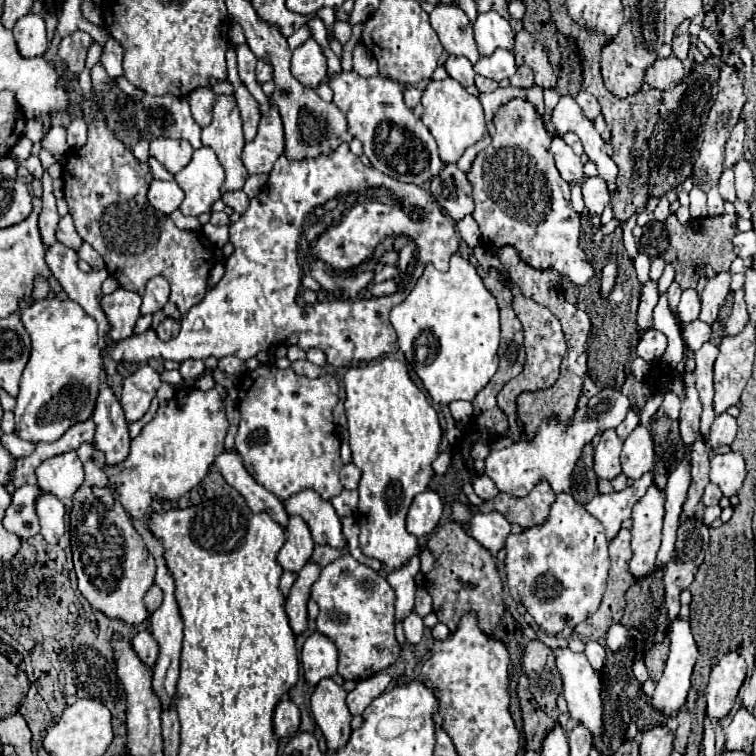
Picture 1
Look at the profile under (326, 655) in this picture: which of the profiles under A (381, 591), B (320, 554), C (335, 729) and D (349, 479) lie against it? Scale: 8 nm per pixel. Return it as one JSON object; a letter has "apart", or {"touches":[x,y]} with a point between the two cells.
{"A":{"touches":[333,644]},"B":"apart","C":{"touches":[320,680]},"D":"apart"}

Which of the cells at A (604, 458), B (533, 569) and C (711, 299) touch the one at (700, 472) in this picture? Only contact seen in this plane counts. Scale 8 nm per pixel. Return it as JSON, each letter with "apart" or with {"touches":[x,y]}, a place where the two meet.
{"A":"apart","B":"apart","C":"apart"}

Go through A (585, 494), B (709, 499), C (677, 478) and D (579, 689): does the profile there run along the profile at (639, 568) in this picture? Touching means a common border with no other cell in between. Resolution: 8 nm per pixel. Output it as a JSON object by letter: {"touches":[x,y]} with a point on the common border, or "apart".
{"A":"apart","B":"apart","C":{"touches":[661,528]},"D":"apart"}

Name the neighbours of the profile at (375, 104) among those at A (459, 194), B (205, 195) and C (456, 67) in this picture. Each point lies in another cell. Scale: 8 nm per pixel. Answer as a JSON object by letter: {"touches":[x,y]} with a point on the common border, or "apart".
{"A":{"touches":[436,174]},"B":"apart","C":"apart"}

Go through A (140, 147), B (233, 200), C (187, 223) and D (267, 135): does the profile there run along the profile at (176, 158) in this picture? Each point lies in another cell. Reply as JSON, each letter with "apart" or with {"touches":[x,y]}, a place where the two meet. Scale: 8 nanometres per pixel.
{"A":{"touches":[149,147]},"B":"apart","C":"apart","D":"apart"}

